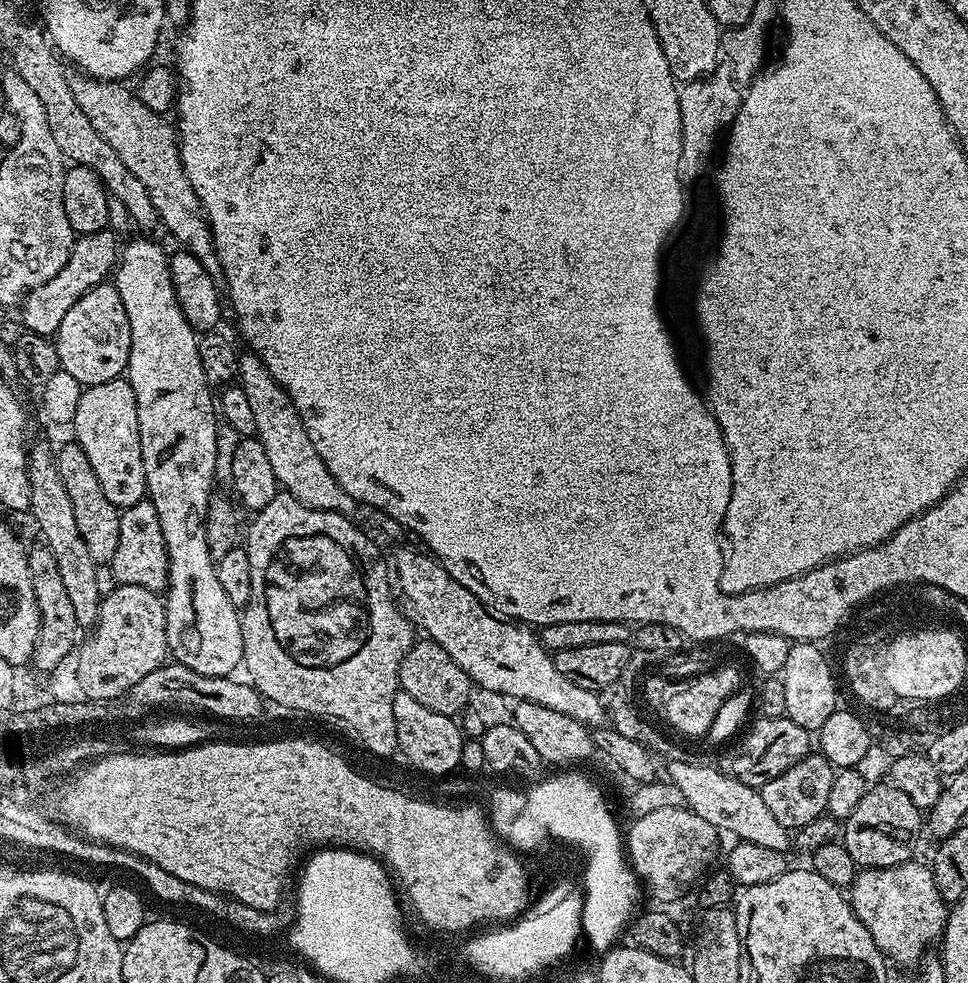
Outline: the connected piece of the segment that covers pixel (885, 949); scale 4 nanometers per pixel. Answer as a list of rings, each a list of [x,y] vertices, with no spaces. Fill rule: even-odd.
[[[910,859],[889,868],[865,868],[857,871],[850,885],[850,903],[856,917],[891,963],[915,965],[928,950],[924,948],[943,937],[948,922],[950,908],[938,894],[931,867],[916,863]]]

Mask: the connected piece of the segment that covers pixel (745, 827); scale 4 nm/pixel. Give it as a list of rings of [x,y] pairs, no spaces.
[[[669,759],[666,764],[669,778],[678,788],[684,798],[683,803],[690,810],[717,830],[736,835],[734,837],[739,841],[766,846],[782,853],[787,853],[791,849],[792,836],[789,829],[784,828],[767,809],[759,789],[738,782],[715,765],[706,766],[696,762],[694,760],[678,762]]]

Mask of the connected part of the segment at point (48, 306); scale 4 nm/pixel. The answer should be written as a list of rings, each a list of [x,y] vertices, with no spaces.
[[[110,230],[95,232],[80,236],[72,245],[72,253],[62,270],[54,274],[48,282],[42,282],[40,286],[23,297],[19,305],[18,320],[27,331],[39,336],[55,337],[56,331],[62,326],[62,318],[66,318],[66,310],[82,298],[94,286],[105,283],[113,275],[118,263],[118,244],[116,248],[117,235]]]

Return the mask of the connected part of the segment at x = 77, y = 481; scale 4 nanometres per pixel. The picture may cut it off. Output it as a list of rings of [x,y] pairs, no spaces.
[[[69,442],[54,452],[55,466],[58,478],[66,490],[66,496],[70,500],[71,509],[74,514],[75,525],[82,542],[86,544],[90,558],[97,566],[104,566],[109,563],[114,554],[114,546],[118,542],[118,522],[120,512],[112,505],[110,498],[102,494],[102,486],[98,486],[98,478],[94,478],[94,468],[90,466],[90,460],[80,449],[79,444]]]

